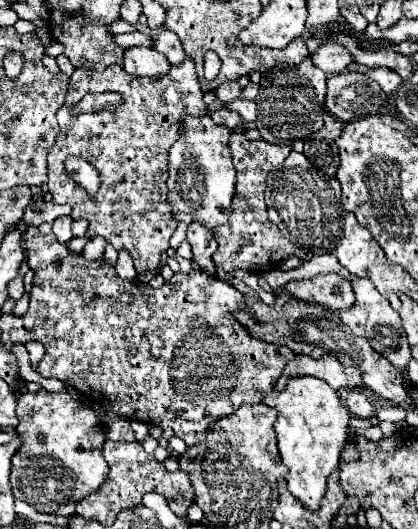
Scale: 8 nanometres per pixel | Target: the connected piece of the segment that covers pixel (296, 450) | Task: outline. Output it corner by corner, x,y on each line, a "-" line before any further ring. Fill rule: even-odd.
312,376
290,378
284,392
272,392
264,402
278,410
274,430
280,458
290,470
286,476
288,490
306,510
318,510
322,496
326,494
326,480
338,470
338,458
342,456
350,434
350,412
326,382

